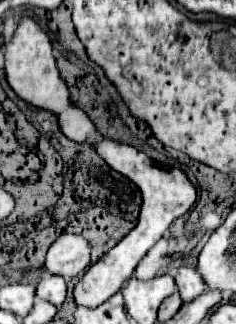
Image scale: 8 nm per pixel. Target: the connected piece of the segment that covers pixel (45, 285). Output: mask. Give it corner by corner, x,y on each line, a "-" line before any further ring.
45,276
37,284
37,296
51,302
51,304
55,304
55,306
61,306
65,296
67,296
65,280
61,276

